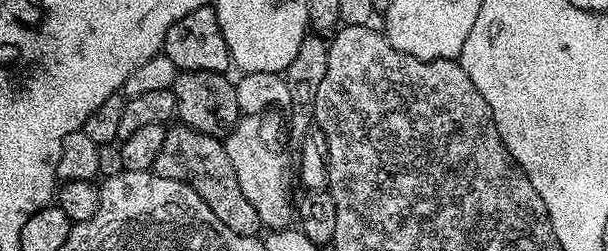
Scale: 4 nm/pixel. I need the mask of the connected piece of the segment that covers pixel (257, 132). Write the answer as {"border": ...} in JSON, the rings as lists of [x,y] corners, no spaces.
{"border":[[[242,116],[233,125],[233,129],[224,135],[223,141],[227,160],[231,160],[231,168],[235,168],[235,177],[239,180],[239,188],[243,188],[243,196],[247,196],[259,212],[259,220],[266,231],[283,230],[295,218],[295,194],[289,191],[289,162],[281,154],[273,154],[265,143],[265,134],[261,128],[262,119],[257,116]]]}

